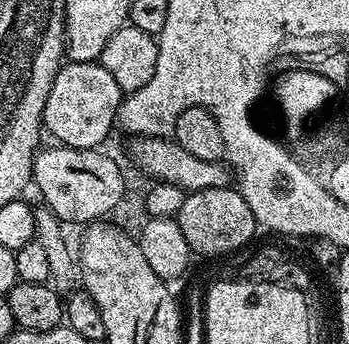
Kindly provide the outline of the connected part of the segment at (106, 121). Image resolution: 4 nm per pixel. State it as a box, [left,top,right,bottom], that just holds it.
[42,62,122,148]

